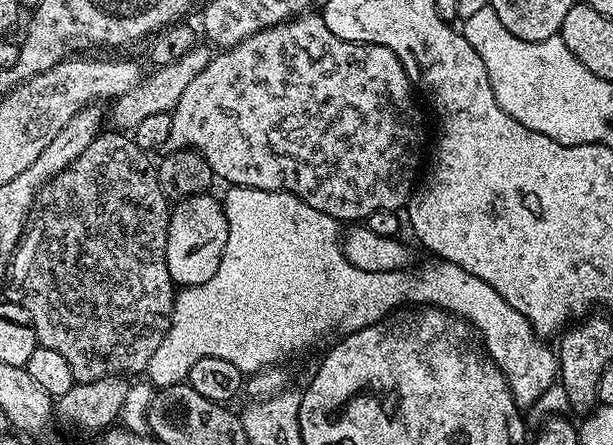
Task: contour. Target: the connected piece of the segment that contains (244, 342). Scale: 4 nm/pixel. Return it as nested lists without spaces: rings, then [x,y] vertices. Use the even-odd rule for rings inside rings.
[[[239,186],[229,187],[227,191],[228,193],[222,196],[224,213],[228,219],[228,241],[226,242],[226,250],[222,250],[222,262],[218,262],[218,270],[214,270],[214,278],[210,278],[210,282],[202,282],[193,288],[181,287],[176,292],[176,300],[172,304],[172,321],[170,322],[168,338],[162,342],[162,346],[158,346],[158,350],[154,350],[154,358],[150,358],[148,363],[146,380],[156,390],[185,383],[190,374],[190,366],[194,366],[194,362],[198,362],[198,358],[223,358],[226,362],[234,362],[234,366],[238,366],[238,370],[242,373],[259,372],[261,368],[279,365],[281,362],[284,362],[280,360],[294,355],[295,352],[306,351],[311,344],[318,343],[323,336],[330,335],[335,328],[340,331],[340,334],[357,332],[366,326],[376,324],[379,320],[383,320],[385,316],[392,315],[394,310],[403,309],[405,306],[435,306],[444,312],[451,312],[453,316],[463,316],[472,325],[477,337],[482,341],[482,347],[486,355],[502,370],[502,374],[508,380],[514,402],[522,410],[528,410],[531,404],[538,403],[547,394],[548,387],[557,383],[557,353],[553,349],[551,352],[544,345],[547,343],[537,336],[528,319],[522,314],[518,314],[518,310],[514,310],[514,306],[510,306],[510,302],[506,302],[506,298],[502,298],[502,294],[498,294],[498,290],[494,290],[494,286],[490,286],[490,282],[482,282],[482,278],[462,270],[462,266],[454,266],[445,260],[440,260],[437,263],[437,268],[426,269],[424,276],[411,276],[411,271],[408,270],[398,272],[367,272],[366,270],[358,270],[348,261],[344,254],[341,221],[336,220],[330,214],[322,214],[322,210],[314,210],[314,206],[302,202],[297,196],[291,196],[288,192],[267,192],[257,188],[241,188]],[[180,328],[182,331],[188,332],[188,336],[182,337],[181,340]]]

